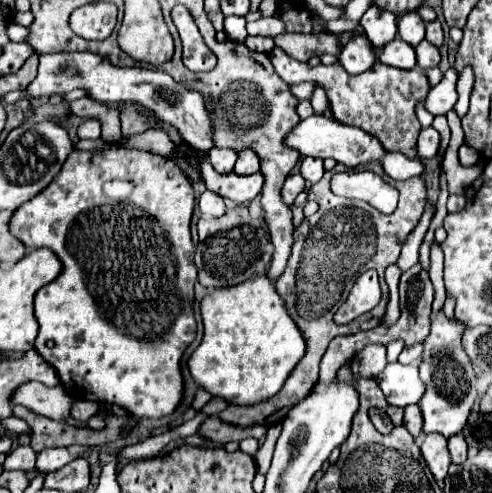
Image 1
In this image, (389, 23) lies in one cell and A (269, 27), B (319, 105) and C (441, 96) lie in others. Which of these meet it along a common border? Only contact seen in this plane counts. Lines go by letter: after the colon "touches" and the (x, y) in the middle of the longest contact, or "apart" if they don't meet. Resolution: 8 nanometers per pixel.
A: apart
B: apart
C: apart

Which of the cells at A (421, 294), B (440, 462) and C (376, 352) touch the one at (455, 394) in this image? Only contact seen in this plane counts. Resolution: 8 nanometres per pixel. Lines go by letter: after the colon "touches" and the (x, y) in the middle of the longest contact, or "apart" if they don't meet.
A: touches (429, 327)
B: touches (438, 433)
C: apart

